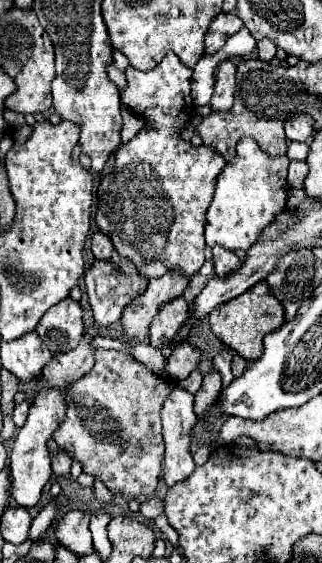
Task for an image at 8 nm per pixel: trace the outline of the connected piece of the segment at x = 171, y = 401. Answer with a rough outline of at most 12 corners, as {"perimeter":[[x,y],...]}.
{"perimeter":[[186,389],[162,405],[166,443],[162,473],[168,487],[196,467],[190,437],[198,421]]}

